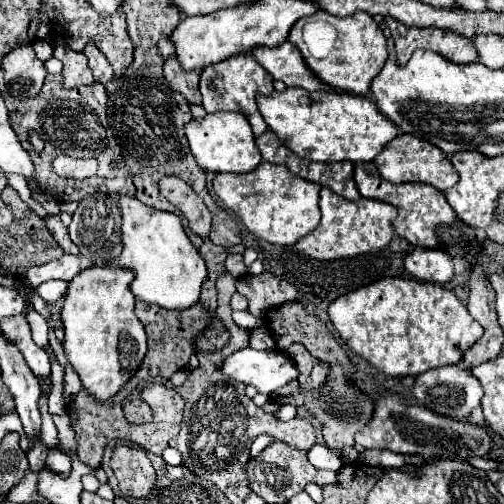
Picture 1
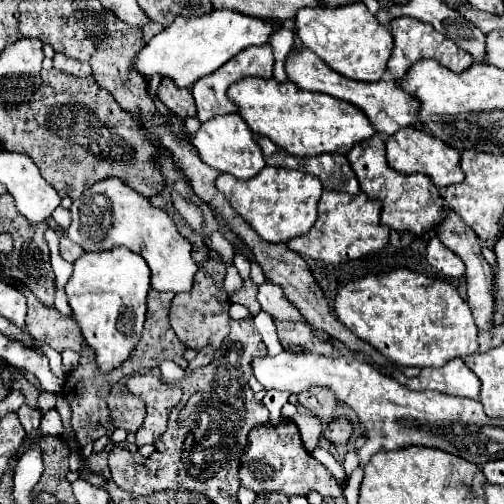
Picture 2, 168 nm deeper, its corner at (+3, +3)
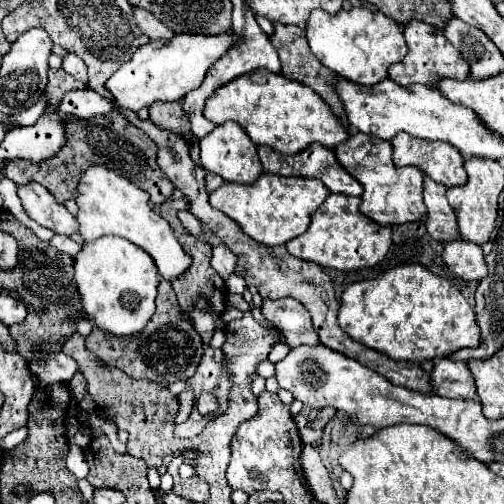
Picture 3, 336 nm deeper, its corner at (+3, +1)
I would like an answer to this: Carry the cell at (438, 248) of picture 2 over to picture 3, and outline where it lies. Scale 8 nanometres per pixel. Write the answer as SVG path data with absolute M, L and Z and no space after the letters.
M470 241L446 243L442 259L448 269L464 281L480 281L486 277L486 261L480 245L474 245Z

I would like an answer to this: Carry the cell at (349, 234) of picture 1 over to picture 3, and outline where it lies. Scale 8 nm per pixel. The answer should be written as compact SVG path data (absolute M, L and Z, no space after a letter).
M330 193L326 201L318 207L318 211L312 215L312 223L306 233L286 243L286 249L290 255L314 261L322 267L340 269L340 271L356 271L362 267L372 267L378 261L382 261L390 249L392 233L390 227L382 227L362 215L358 211L360 197L348 197L342 193Z

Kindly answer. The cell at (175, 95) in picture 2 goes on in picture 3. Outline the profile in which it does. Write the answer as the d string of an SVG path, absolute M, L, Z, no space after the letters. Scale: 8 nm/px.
M174 101L174 103L152 103L150 105L150 119L168 129L174 131L178 135L190 131L190 121L186 119L186 111L182 111L182 103Z

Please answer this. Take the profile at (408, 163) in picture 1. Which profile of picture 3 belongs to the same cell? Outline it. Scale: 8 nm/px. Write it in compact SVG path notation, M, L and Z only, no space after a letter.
M398 133L392 139L392 145L394 145L392 159L394 159L396 167L406 167L406 165L418 167L424 175L430 175L436 183L440 183L444 187L456 187L456 185L464 185L466 183L466 171L462 167L464 159L458 153L458 149L452 147L450 143L444 143L444 141L426 141L426 139L410 137L406 133Z

